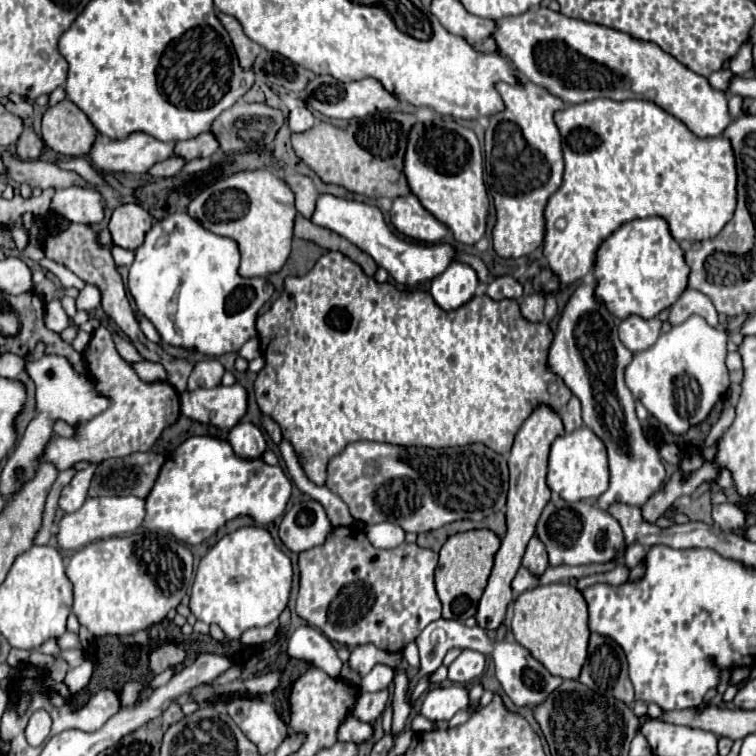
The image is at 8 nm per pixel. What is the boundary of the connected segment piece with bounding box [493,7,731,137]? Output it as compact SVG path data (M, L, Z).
M533 7L523 15L503 17L495 23L493 39L497 47L531 83L549 89L565 103L583 103L599 97L653 101L681 119L697 137L721 135L731 123L725 93L711 89L705 77L689 71L653 43L637 41L603 25L569 19L549 7Z

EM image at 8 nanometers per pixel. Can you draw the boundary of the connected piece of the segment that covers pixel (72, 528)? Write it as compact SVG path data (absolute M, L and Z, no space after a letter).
M127 495L127 497L95 497L95 499L89 497L81 509L77 509L75 513L63 515L63 519L59 521L57 541L63 549L75 551L75 549L81 549L99 539L137 531L143 525L143 517L145 517L145 499L141 499L141 497L131 497L131 495Z

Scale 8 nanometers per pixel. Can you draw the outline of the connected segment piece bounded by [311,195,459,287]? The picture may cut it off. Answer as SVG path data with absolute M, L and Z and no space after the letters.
M321 195L317 199L317 209L315 209L311 221L315 225L327 227L327 229L339 233L341 237L345 237L347 241L357 245L361 251L369 253L375 259L375 263L379 267L383 267L393 277L395 283L405 285L405 287L419 287L419 285L431 283L459 255L459 251L449 243L423 245L423 243L405 241L387 227L387 223L383 221L383 213L377 207L367 205L367 203L339 199L339 197L333 197L333 195Z

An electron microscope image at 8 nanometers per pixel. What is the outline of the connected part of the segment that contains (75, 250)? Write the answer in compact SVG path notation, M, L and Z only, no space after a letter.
M69 223L69 227L61 229L61 231L53 231L47 227L47 235L43 237L41 241L43 245L43 251L49 259L65 265L69 271L73 271L75 275L79 275L85 283L91 283L95 285L99 291L101 291L101 307L103 311L119 325L119 329L133 339L135 347L139 349L139 353L147 359L147 361L157 361L165 367L167 371L167 383L171 383L179 393L183 393L187 389L187 379L189 379L189 373L193 369L193 363L187 361L187 359L177 359L169 353L165 353L159 345L151 343L145 339L141 327L139 327L139 321L135 319L135 313L133 313L133 307L127 299L127 291L125 291L125 285L123 285L123 279L117 271L117 265L113 263L113 255L111 255L111 249L103 247L97 239L97 231L93 231L89 225L73 225Z

